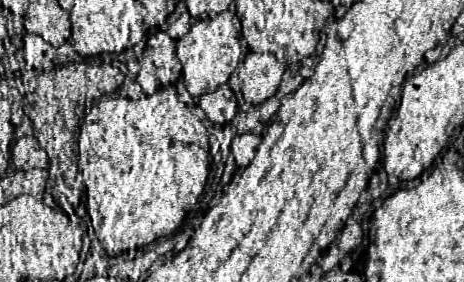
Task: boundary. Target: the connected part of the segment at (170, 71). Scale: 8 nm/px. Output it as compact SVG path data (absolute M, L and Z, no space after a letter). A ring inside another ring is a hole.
M154 30L148 36L148 44L140 56L138 84L144 94L154 94L158 88L170 84L182 70L176 42L168 36L166 30Z

